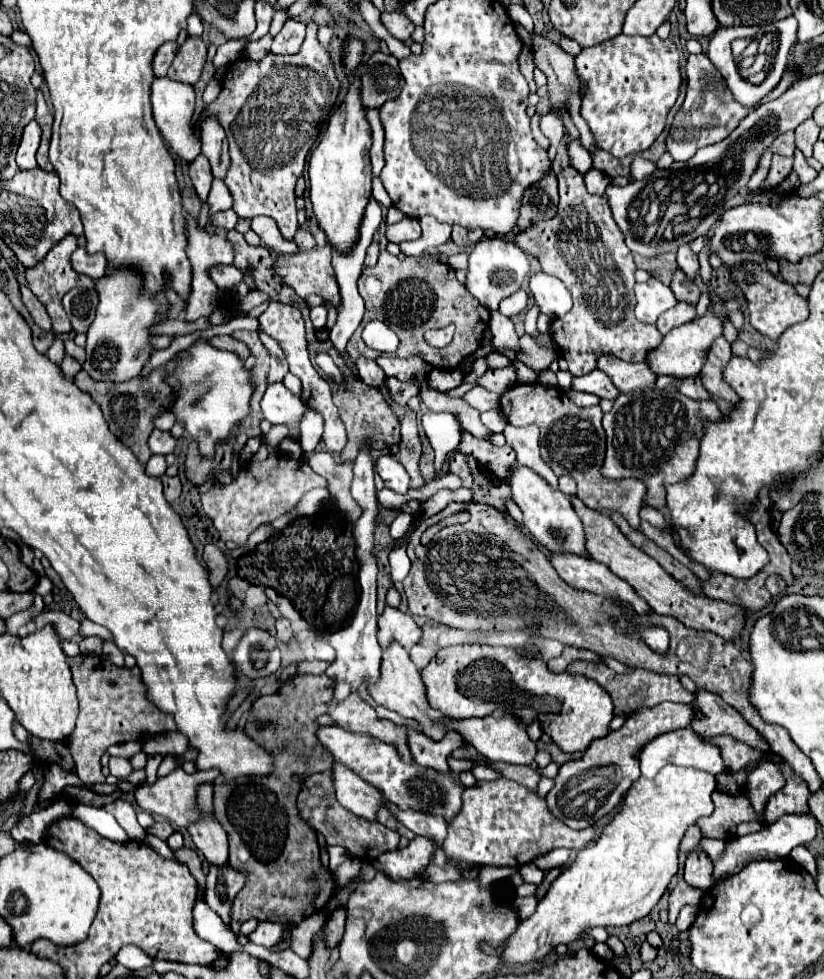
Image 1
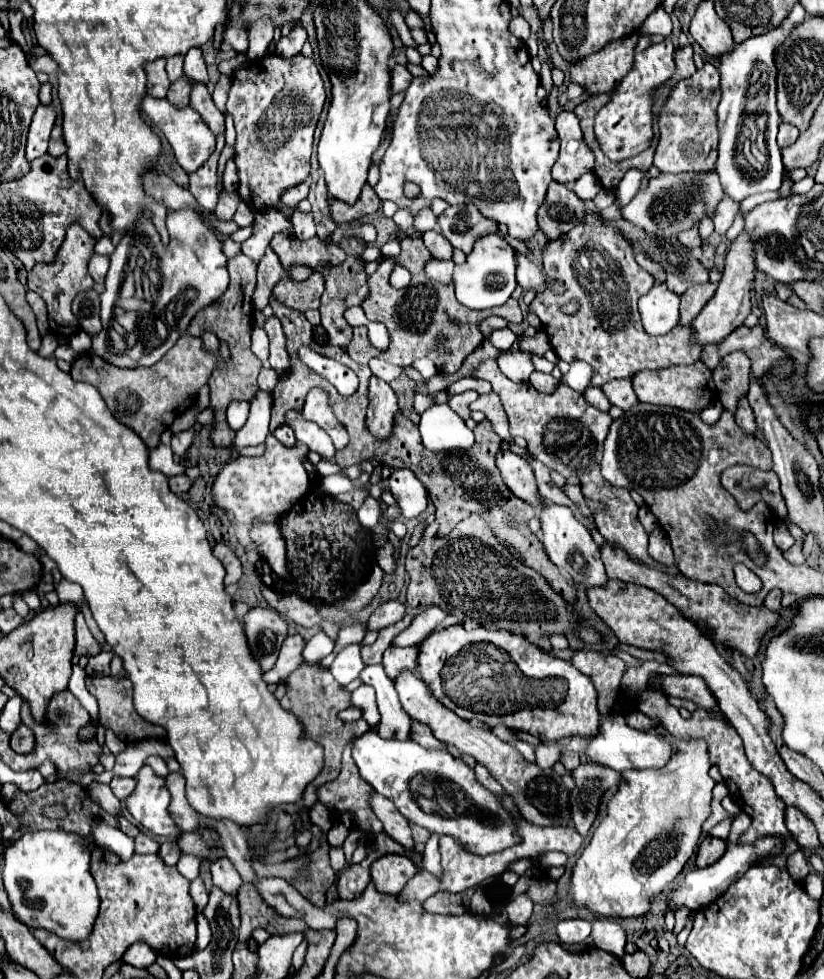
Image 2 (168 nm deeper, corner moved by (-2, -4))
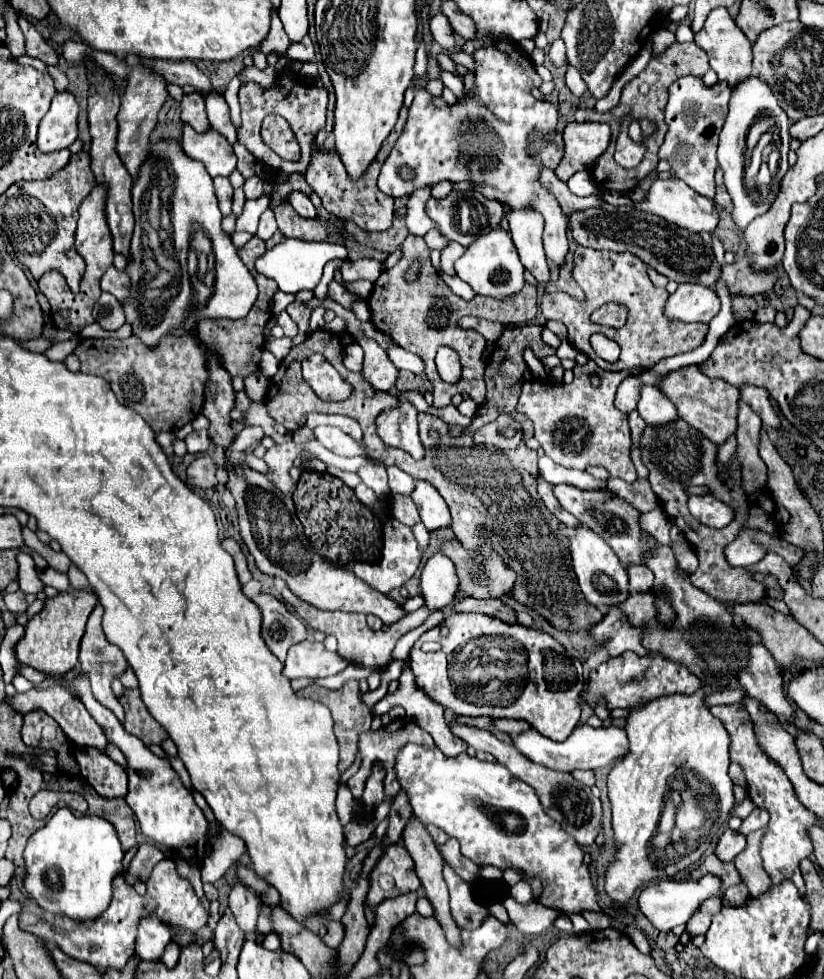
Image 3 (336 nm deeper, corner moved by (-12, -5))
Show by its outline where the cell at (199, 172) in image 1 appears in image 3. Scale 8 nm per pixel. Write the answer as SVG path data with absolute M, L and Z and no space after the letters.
M216 178L214 180L214 190L216 190L218 202L220 202L222 214L230 216L232 214L232 186L230 186L230 180L228 178Z

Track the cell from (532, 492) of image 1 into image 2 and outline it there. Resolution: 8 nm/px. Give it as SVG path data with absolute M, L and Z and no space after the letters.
M542 505L542 509L538 509L538 519L542 525L542 545L550 557L550 561L562 569L568 577L572 577L574 581L578 581L580 585L604 585L606 583L606 573L604 573L604 563L600 559L600 549L594 543L590 531L584 527L584 523L580 523L576 519L576 515L572 513L570 507L564 505Z

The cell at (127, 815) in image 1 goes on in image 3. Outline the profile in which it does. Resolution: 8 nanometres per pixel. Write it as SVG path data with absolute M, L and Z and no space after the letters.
M138 688L128 690L126 696L120 702L126 708L126 730L130 734L138 736L144 744L150 744L150 742L162 744L162 740L168 738L164 728L148 714L148 710L146 710L142 698L140 698L140 690Z

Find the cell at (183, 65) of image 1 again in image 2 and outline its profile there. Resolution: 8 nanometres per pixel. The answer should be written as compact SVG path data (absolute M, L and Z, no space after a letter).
M182 75L180 79L176 79L172 85L170 85L170 91L168 91L168 99L178 105L178 107L184 107L188 105L190 101L190 89L192 89L192 79L188 75Z

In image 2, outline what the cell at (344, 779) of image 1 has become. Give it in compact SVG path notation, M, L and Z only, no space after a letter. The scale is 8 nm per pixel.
M370 793L370 799L368 799L372 811L376 813L376 817L382 821L384 825L384 831L400 845L404 845L406 849L414 849L414 841L412 841L412 833L410 833L410 827L408 827L408 821L406 817L400 815L400 811L392 805L390 799L382 797L380 793Z

